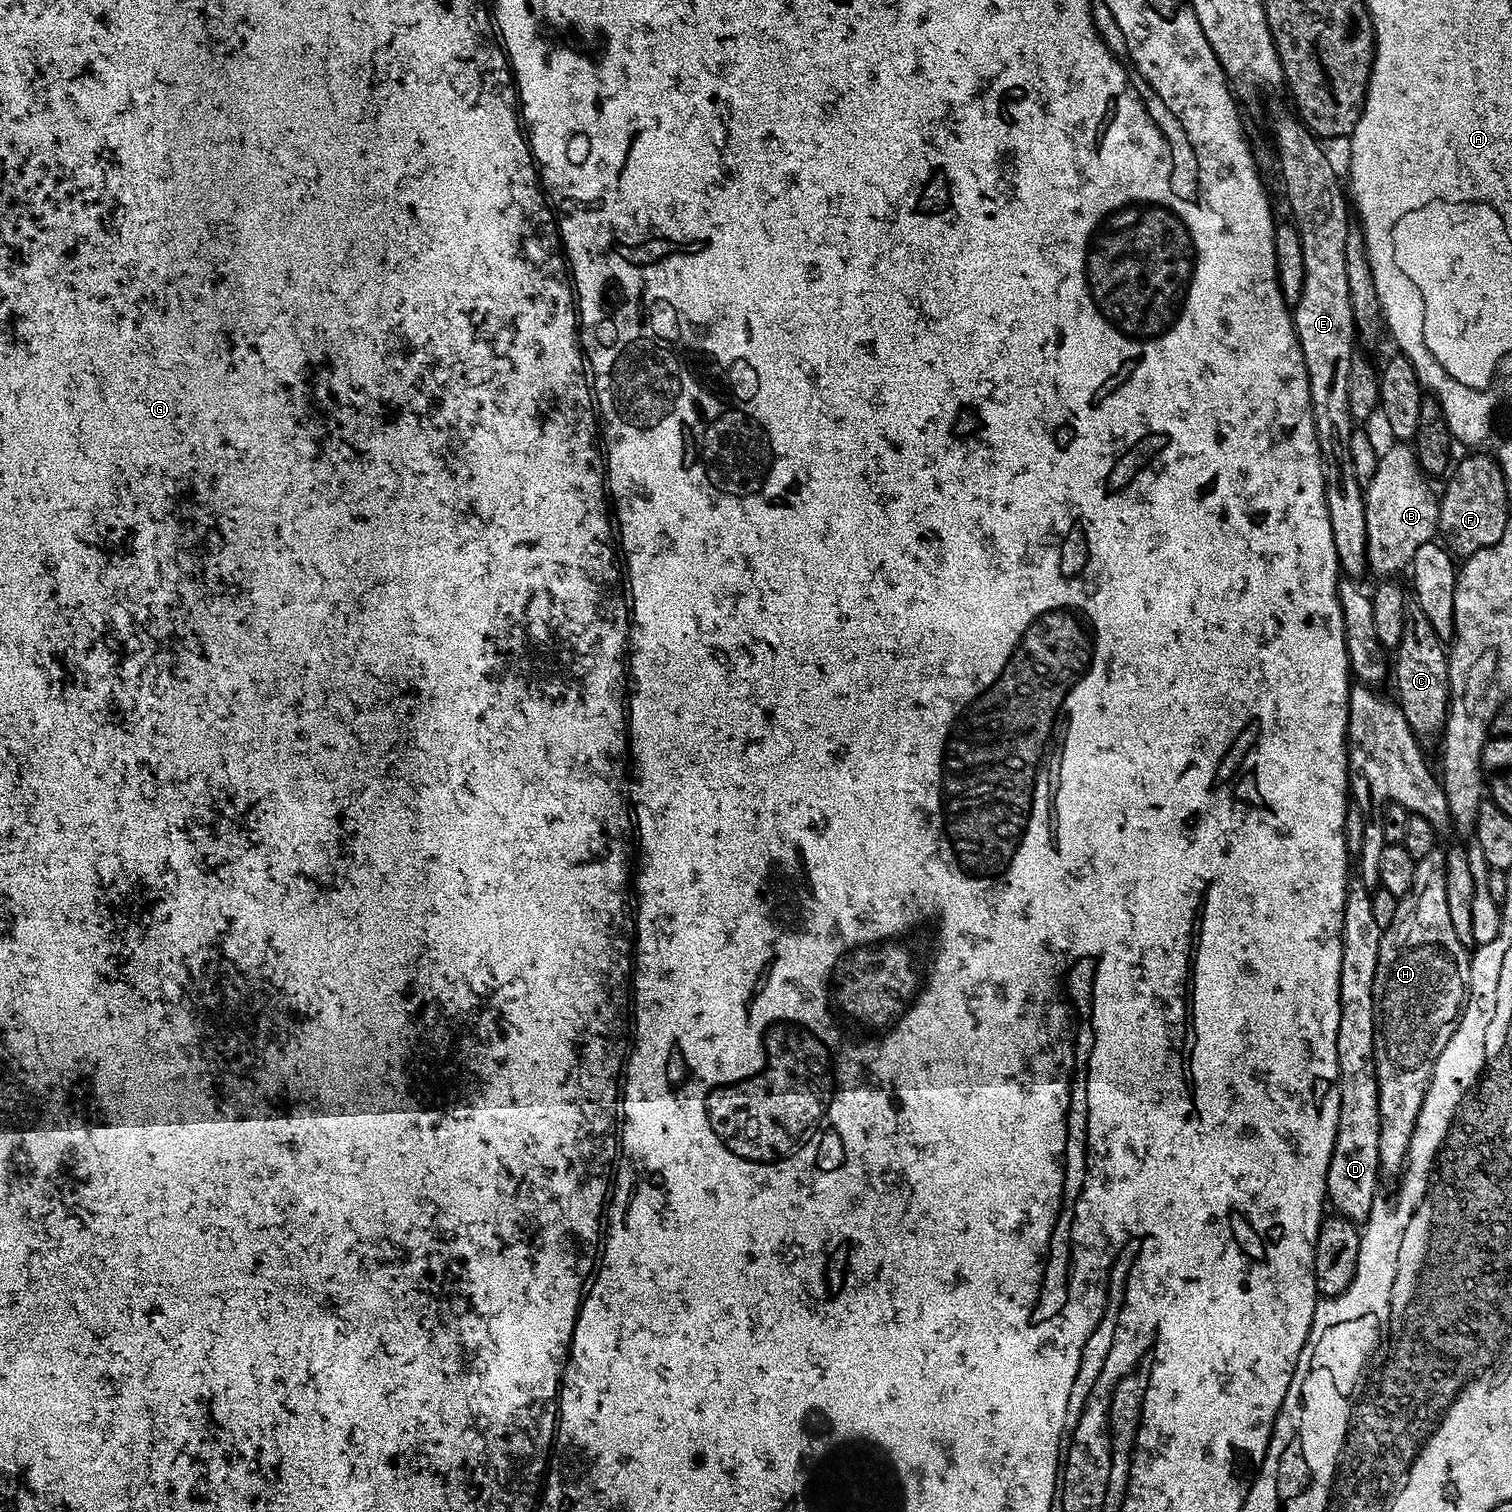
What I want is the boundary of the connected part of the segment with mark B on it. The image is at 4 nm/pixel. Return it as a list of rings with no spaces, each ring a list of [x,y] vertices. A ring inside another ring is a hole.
[[[1392,442],[1388,449],[1379,453],[1380,461],[1376,473],[1370,483],[1366,485],[1366,554],[1368,555],[1369,573],[1373,572],[1376,578],[1392,578],[1411,565],[1414,554],[1418,549],[1433,543],[1438,532],[1440,522],[1440,505],[1437,493],[1432,493],[1429,477],[1420,468],[1416,461],[1415,447],[1404,442]]]

